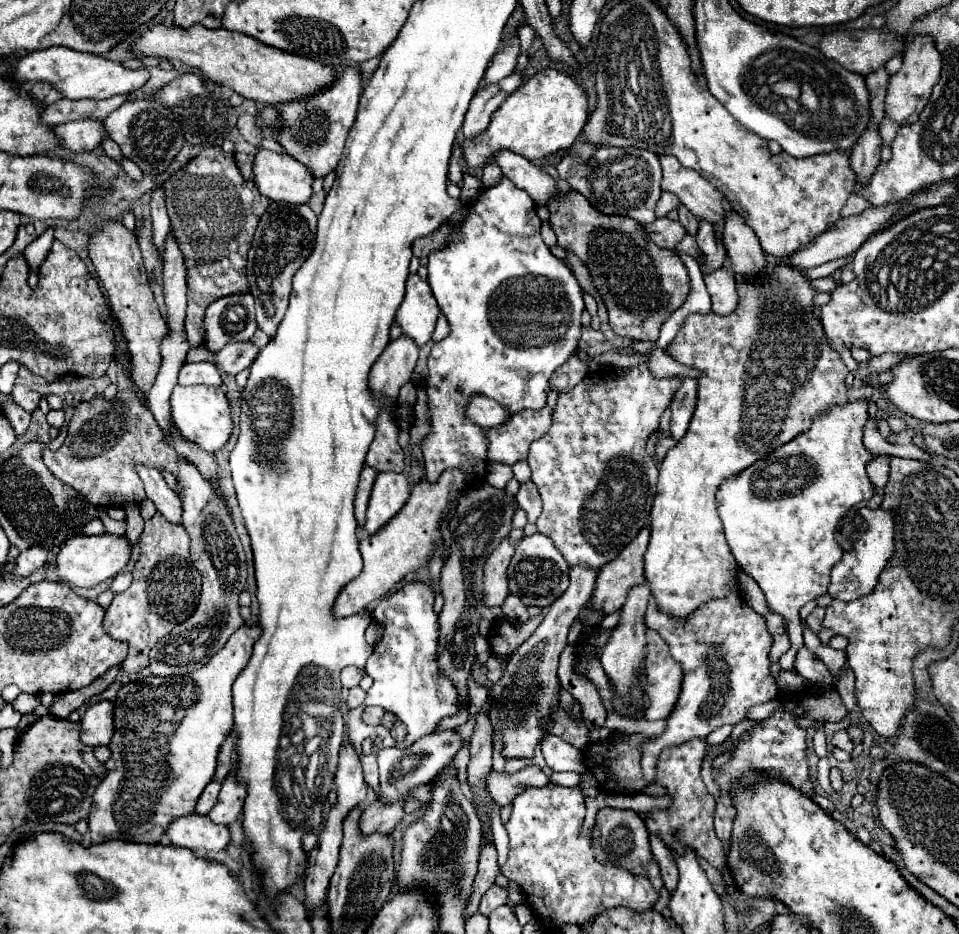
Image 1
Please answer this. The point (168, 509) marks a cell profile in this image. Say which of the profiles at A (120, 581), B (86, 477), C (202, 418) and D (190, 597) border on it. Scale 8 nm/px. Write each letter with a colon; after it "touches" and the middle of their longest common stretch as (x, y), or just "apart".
A: apart
B: touches (139, 476)
C: apart
D: touches (167, 519)

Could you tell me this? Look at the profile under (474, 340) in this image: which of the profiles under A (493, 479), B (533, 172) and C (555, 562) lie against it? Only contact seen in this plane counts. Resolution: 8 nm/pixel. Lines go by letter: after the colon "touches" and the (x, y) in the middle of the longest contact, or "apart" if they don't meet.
A: touches (486, 471)
B: touches (521, 187)
C: apart

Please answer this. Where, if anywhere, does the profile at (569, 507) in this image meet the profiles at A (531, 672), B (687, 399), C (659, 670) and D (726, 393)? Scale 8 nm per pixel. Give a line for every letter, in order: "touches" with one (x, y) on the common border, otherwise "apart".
A: touches (584, 567)
B: touches (674, 393)
C: apart
D: touches (655, 494)

